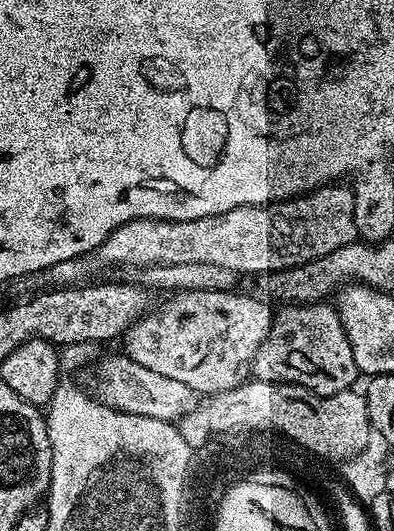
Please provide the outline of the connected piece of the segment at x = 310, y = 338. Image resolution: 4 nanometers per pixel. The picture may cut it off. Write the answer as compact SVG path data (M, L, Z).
M330 303L291 304L274 313L267 337L251 359L250 371L254 379L274 384L296 384L316 392L318 396L332 396L346 392L357 377L353 350L341 326L341 318Z

